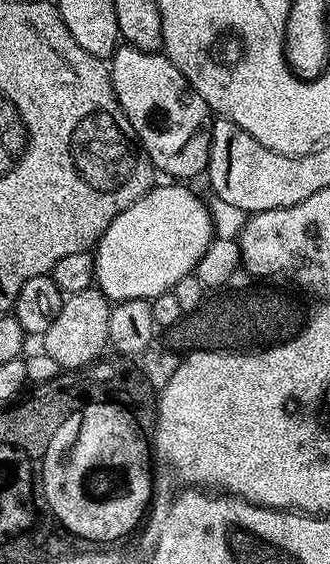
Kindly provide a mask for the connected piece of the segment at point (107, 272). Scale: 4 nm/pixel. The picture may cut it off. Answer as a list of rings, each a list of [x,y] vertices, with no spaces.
[[[157,184],[145,197],[119,213],[94,246],[94,285],[109,302],[133,301],[139,297],[151,299],[171,291],[178,279],[195,270],[198,259],[210,247],[214,230],[207,207],[184,186],[187,184],[164,184],[168,185]]]

